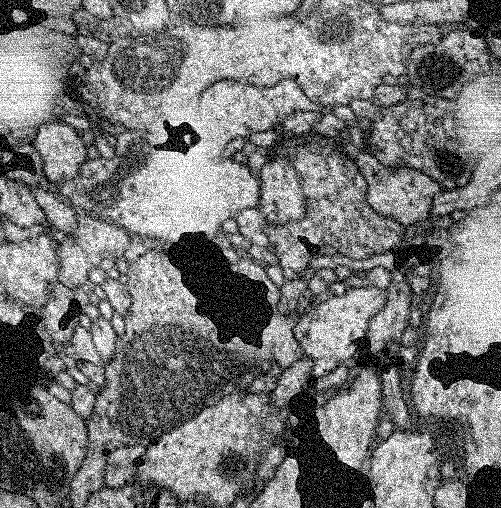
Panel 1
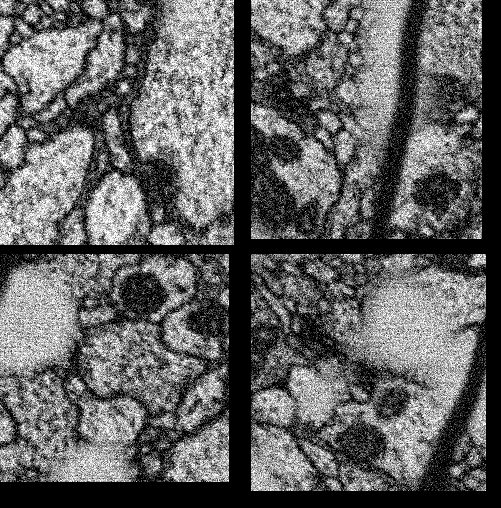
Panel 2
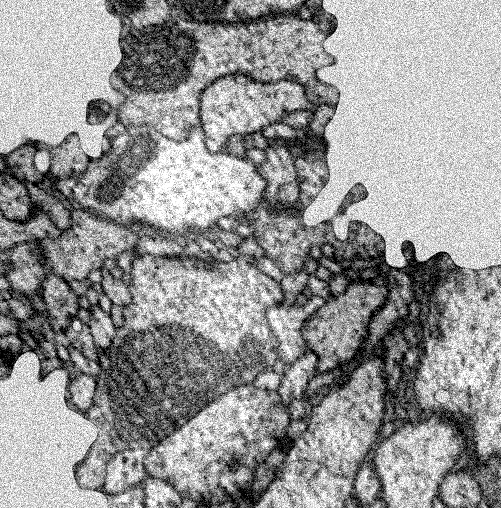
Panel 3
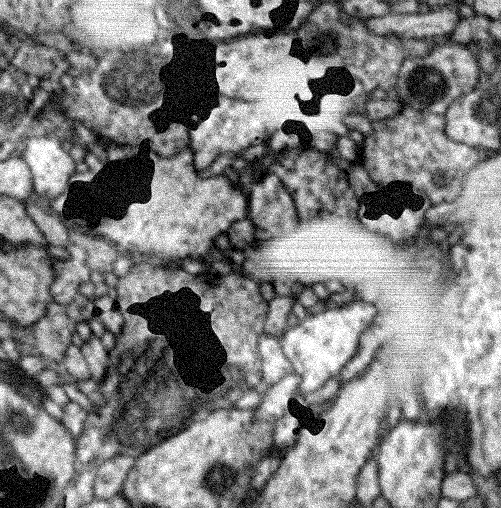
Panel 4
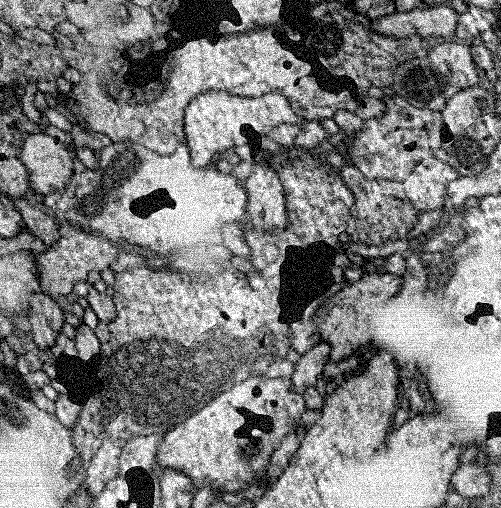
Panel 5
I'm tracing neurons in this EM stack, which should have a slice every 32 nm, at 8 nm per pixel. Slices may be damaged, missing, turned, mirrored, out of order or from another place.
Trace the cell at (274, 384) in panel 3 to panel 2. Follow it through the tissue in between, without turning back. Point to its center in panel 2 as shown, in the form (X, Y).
(467, 116)

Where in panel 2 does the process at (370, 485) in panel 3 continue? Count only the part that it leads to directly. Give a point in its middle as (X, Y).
(74, 236)

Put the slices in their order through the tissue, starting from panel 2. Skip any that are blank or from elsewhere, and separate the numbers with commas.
2, 4, 1, 5, 3

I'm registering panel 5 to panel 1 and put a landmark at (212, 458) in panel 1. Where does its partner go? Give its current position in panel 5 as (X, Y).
(227, 445)

